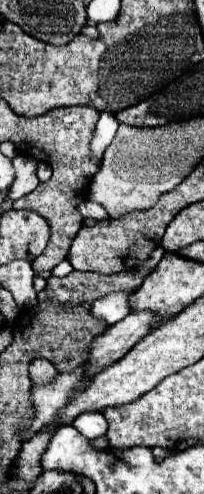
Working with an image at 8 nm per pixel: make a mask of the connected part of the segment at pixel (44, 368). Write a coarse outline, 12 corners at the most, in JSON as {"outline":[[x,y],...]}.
{"outline":[[33,360],[29,376],[33,382],[47,382],[57,370],[49,360]]}

